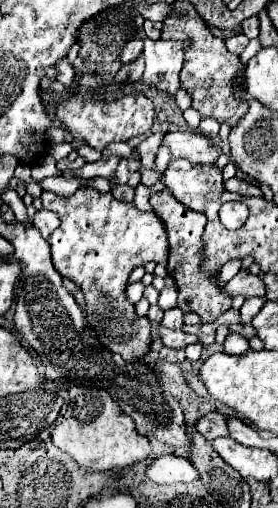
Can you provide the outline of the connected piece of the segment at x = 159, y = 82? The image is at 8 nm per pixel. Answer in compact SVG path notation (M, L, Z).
M133 16L133 18L143 36L143 54L145 54L143 80L161 92L175 96L175 92L181 86L179 72L183 68L183 42L149 40L143 29L144 18L141 16Z

